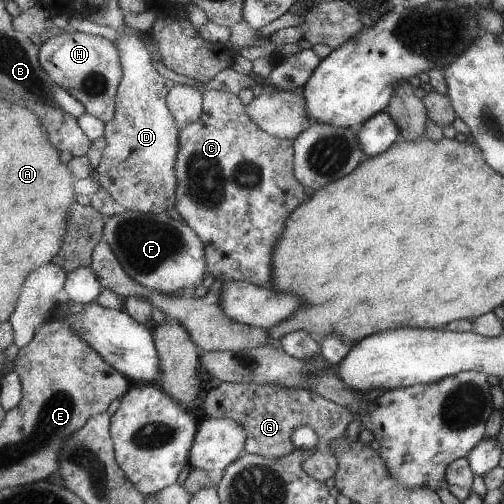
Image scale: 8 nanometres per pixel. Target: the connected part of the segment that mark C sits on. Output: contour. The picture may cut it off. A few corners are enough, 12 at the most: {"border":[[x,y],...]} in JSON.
{"border":[[237,94],[180,131],[176,210],[223,284],[270,286],[310,198]]}

